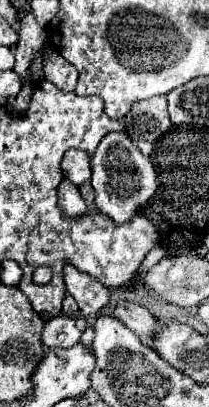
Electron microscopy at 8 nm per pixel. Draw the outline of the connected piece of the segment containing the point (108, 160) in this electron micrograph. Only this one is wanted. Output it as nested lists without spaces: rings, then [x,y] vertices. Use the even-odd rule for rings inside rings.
[[[108,132],[90,160],[92,186],[96,192],[96,208],[108,214],[116,224],[130,220],[140,206],[144,206],[156,192],[156,170],[152,162],[138,150],[126,132]]]

